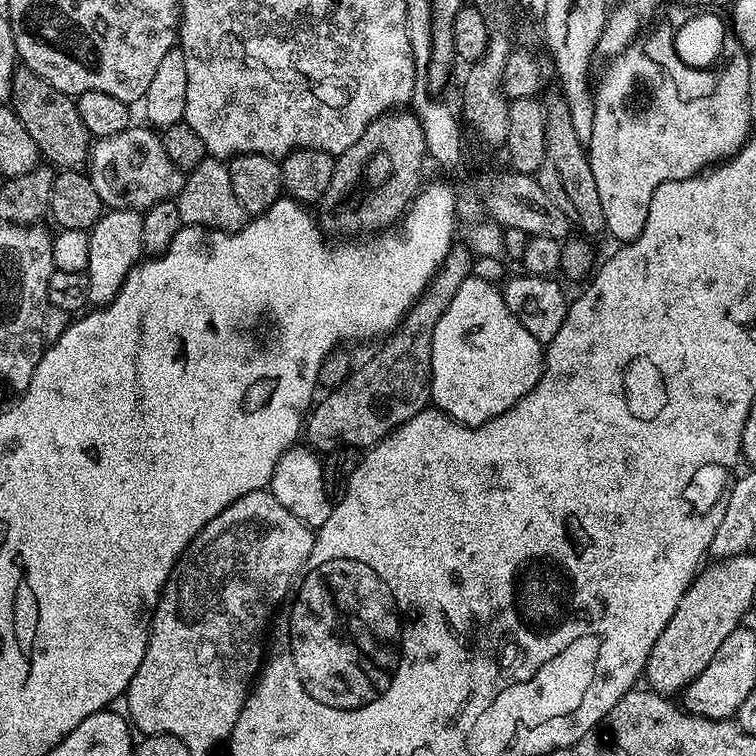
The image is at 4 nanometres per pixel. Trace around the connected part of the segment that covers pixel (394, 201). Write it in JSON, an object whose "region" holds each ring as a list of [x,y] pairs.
{"region":[[[393,110],[383,116],[379,116],[374,122],[370,122],[370,126],[366,126],[366,130],[362,130],[362,138],[358,138],[358,142],[354,142],[354,146],[350,146],[350,150],[346,150],[340,156],[336,157],[336,165],[334,166],[334,178],[330,178],[330,186],[326,190],[326,194],[318,202],[318,208],[321,208],[324,213],[319,213],[318,220],[321,225],[329,233],[337,232],[337,237],[340,238],[360,238],[363,232],[367,234],[379,234],[385,230],[391,229],[408,211],[413,200],[416,199],[421,187],[420,175],[424,172],[424,160],[429,159],[428,150],[426,148],[426,134],[420,125],[420,117],[415,111],[409,110]]]}

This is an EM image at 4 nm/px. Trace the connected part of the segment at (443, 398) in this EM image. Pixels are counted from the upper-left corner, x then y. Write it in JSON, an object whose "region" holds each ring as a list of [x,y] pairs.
{"region":[[[480,274],[468,276],[462,286],[458,286],[458,294],[450,298],[450,306],[446,306],[442,318],[438,318],[438,326],[434,326],[431,403],[451,420],[477,428],[510,410],[510,406],[538,386],[544,373],[545,351],[545,345],[540,344],[514,314],[510,314],[503,291],[493,281],[485,280]]]}

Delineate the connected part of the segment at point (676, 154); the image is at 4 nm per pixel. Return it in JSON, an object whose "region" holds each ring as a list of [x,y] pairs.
{"region":[[[652,36],[648,41],[643,44],[643,42],[637,42],[631,44],[624,53],[620,56],[613,56],[607,61],[608,69],[601,74],[600,80],[598,76],[598,83],[594,88],[594,97],[596,99],[596,105],[594,106],[594,130],[592,131],[592,136],[586,142],[586,151],[588,154],[588,161],[590,162],[590,170],[594,170],[594,182],[598,185],[598,202],[602,202],[602,214],[604,215],[604,226],[607,235],[612,235],[614,239],[620,240],[616,242],[627,242],[638,238],[642,234],[642,230],[646,226],[646,214],[650,210],[650,198],[654,194],[654,190],[658,190],[658,186],[662,186],[662,182],[670,182],[671,180],[685,180],[691,176],[695,176],[723,161],[725,158],[731,158],[744,147],[746,141],[749,139],[750,133],[748,133],[748,127],[754,124],[754,118],[750,114],[750,106],[748,105],[748,99],[750,98],[750,56],[749,53],[736,42],[729,43],[724,49],[723,59],[712,65],[711,68],[700,68],[692,69],[690,66],[683,64],[682,60],[678,58],[678,54],[672,48],[671,39],[665,38],[665,40],[659,40],[658,37]]]}

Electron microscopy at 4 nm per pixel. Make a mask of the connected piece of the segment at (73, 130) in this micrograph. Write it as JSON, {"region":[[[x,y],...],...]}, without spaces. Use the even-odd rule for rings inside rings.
{"region":[[[17,66],[14,70],[10,107],[18,114],[22,126],[26,126],[30,138],[34,138],[38,146],[41,157],[49,165],[60,170],[80,170],[87,165],[94,138],[86,130],[86,126],[82,126],[82,118],[78,118],[76,101],[73,97],[50,86],[50,82],[34,74],[34,70]]]}

